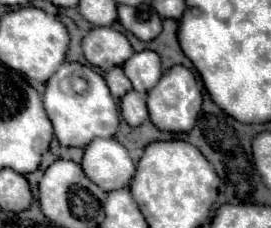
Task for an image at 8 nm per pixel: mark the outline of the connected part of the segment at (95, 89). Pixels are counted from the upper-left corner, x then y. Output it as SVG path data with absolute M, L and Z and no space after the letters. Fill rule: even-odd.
M63 62L49 78L43 94L43 106L53 124L55 138L63 146L85 148L93 138L111 138L119 126L119 112L103 76L77 62Z

